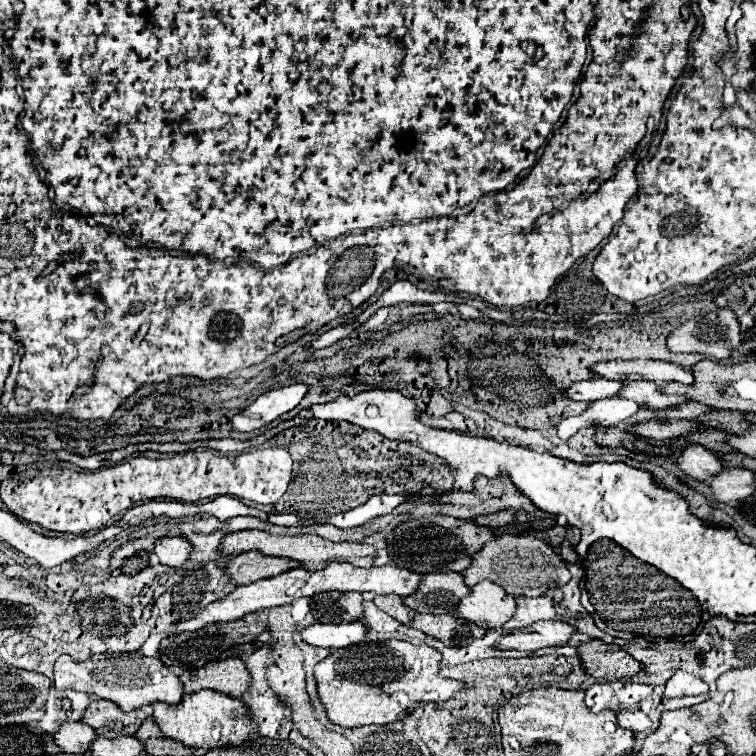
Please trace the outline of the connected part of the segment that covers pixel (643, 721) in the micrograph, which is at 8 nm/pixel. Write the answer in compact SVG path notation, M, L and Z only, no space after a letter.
M620 711L616 717L618 717L618 725L622 729L630 729L634 733L650 731L650 727L652 727L652 721L642 711Z

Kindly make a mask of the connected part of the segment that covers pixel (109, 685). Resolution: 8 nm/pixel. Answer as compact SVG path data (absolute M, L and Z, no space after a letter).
M124 653L124 655L92 655L86 663L76 663L72 657L62 655L58 657L56 665L54 665L54 687L56 689L76 689L76 691L84 691L84 693L94 693L102 699L114 701L116 705L122 707L122 711L134 711L146 705L152 705L156 701L164 701L164 703L180 703L184 699L184 685L180 685L178 681L180 677L176 673L170 671L170 667L166 667L160 659L154 657L146 657L140 653Z

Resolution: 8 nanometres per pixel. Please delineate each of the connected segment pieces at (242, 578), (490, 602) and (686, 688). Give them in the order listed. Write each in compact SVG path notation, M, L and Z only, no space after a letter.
M240 553L232 557L228 565L228 573L236 585L248 585L260 579L274 577L292 567L300 567L298 561L288 561L280 557L264 557L264 553Z
M482 581L480 585L472 587L470 595L466 595L458 603L456 613L476 623L478 627L498 629L514 617L516 599L508 595L500 585L492 581Z
M676 671L670 681L666 683L666 691L664 691L664 697L666 699L672 699L672 697L684 697L684 695L704 695L708 693L708 685L694 677L692 673L686 673L686 671Z

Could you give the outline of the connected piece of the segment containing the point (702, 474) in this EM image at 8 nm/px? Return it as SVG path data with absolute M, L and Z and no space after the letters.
M690 445L678 459L678 467L698 481L710 481L720 473L720 469L724 469L720 465L720 457L702 445Z

